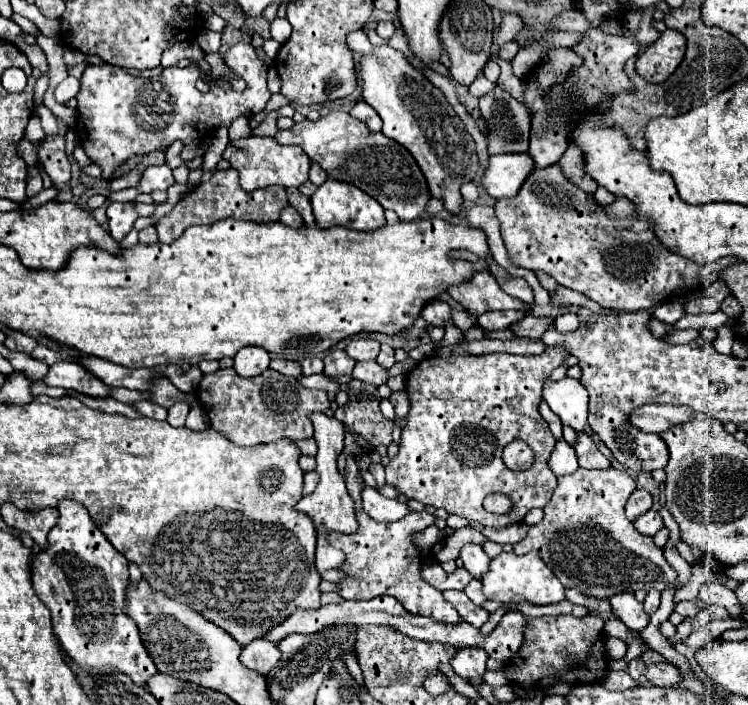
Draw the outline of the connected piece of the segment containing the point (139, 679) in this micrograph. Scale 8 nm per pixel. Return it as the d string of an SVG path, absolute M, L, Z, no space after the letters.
M67 498L57 504L57 510L59 522L49 532L49 546L33 560L33 586L39 600L51 610L53 630L65 654L83 672L117 670L145 688L157 668L143 648L135 622L123 614L127 558L107 542L81 502Z

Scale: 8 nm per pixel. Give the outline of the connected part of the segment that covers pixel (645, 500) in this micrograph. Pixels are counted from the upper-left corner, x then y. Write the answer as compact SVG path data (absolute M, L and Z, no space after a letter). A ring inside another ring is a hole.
M635 490L631 496L629 496L629 502L625 506L625 512L627 512L627 518L629 520L635 520L639 518L641 514L645 514L649 508L651 508L651 494L647 490Z

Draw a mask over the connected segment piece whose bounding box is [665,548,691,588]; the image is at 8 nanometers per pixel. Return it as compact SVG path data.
M665 548L665 558L667 558L669 566L677 572L677 582L679 582L677 588L687 586L687 582L689 582L689 578L691 578L691 564L689 564L685 558L681 558L677 550L667 550L667 548Z

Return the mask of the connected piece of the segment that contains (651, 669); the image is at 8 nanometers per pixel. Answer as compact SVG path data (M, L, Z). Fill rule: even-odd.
M669 662L647 664L647 668L645 668L643 674L655 686L677 686L679 680L681 680L679 670L673 664L669 664Z

